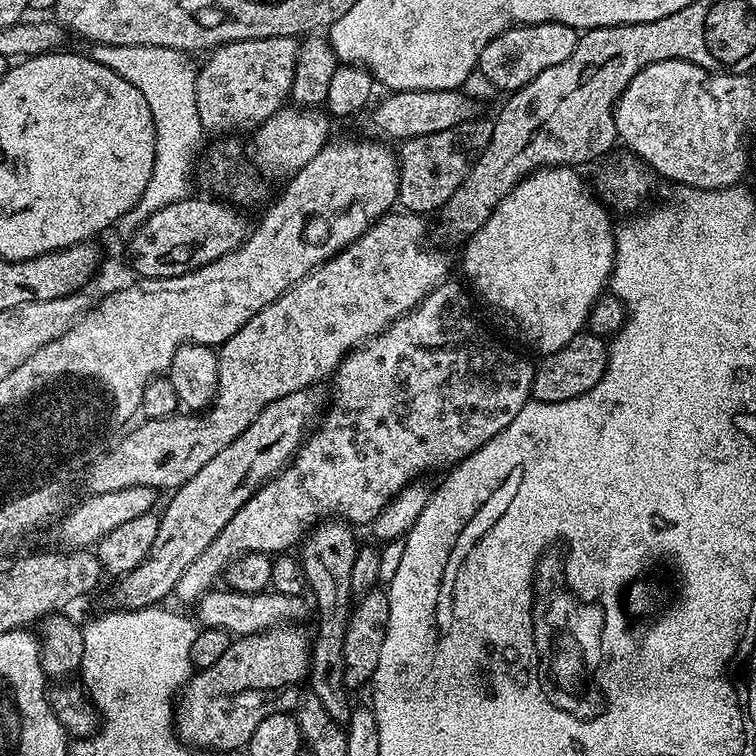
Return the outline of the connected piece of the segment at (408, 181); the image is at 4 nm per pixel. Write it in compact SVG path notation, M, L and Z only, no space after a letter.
M477 118L450 126L450 130L438 130L438 134L422 134L418 138L403 141L398 148L398 204L403 211L429 214L439 213L458 186L470 174L479 156L491 140L491 119Z

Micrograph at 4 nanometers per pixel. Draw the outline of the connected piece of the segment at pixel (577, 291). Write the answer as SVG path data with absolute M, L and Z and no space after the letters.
M557 166L554 168L538 168L530 173L525 180L520 180L514 186L512 192L506 194L496 209L486 218L484 225L475 233L467 237L464 248L464 276L463 279L469 285L480 291L480 296L492 308L497 308L504 316L509 316L513 320L512 328L529 344L532 348L537 348L540 354L549 352L557 352L562 350L562 346L566 346L566 342L570 342L570 338L574 338L579 332L585 331L588 323L588 312L594 306L594 302L599 296L605 295L606 289L610 284L612 275L612 265L616 263L616 237L614 235L613 217L610 215L609 209L598 199L597 193L593 191L588 184L579 176L577 169L572 166Z

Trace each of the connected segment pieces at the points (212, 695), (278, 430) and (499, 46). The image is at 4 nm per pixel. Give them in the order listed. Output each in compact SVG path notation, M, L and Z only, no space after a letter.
M271 628L233 639L226 654L222 654L214 666L199 669L187 681L174 712L174 731L181 741L197 750L213 748L216 752L232 752L235 748L243 749L247 745L250 734L254 734L262 718L270 718L270 714L275 712L292 712L298 704L295 688L303 680L305 683L310 672L310 636L301 628Z
M315 387L303 388L294 394L286 394L286 398L278 398L278 402L270 402L270 406L266 406L266 410L262 410L262 414L258 414L258 418L254 418L254 422L250 422L250 426L246 426L246 430L242 430L242 434L238 434L238 438L234 438L234 442L226 446L226 450L214 454L214 458L210 458L210 462L206 462L206 466L202 466L202 470L198 470L194 478L190 478L169 495L172 497L169 498L168 505L165 506L164 512L159 513L158 534L154 537L151 556L125 576L119 577L117 584L120 585L112 592L112 600L116 603L113 605L117 609L150 608L167 601L164 599L175 593L178 578L182 578L186 566L190 566L190 562L194 562L194 558L198 558L198 554L202 554L202 550L206 550L206 546L210 546L210 542L214 542L214 538L222 534L222 526L226 526L226 522L230 522L230 518L234 518L234 514L242 510L246 501L264 483L292 463L296 451L309 435L310 425L321 411L320 396L316 391Z
M517 24L515 28L507 28L502 34L495 36L486 50L482 50L478 70L486 74L486 78L490 78L492 85L501 93L511 94L538 78L542 70L550 70L550 66L566 62L566 58L574 54L577 39L577 29L565 24Z

